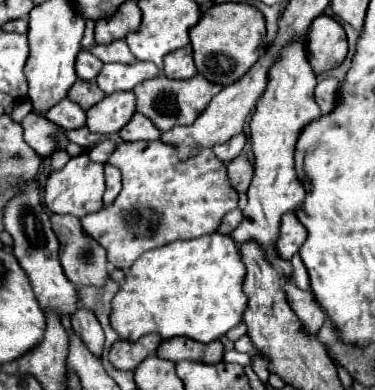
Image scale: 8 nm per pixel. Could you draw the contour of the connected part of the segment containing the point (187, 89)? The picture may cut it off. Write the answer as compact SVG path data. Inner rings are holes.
M160 74L158 78L144 80L142 84L138 84L138 88L134 88L134 94L138 98L136 110L142 112L144 116L148 116L160 132L166 132L174 126L192 124L196 120L196 116L208 106L212 96L220 92L220 88L222 86L210 84L206 78L202 78L202 74L196 74L194 78L188 78L188 80L172 80L172 78L166 78L164 74Z

